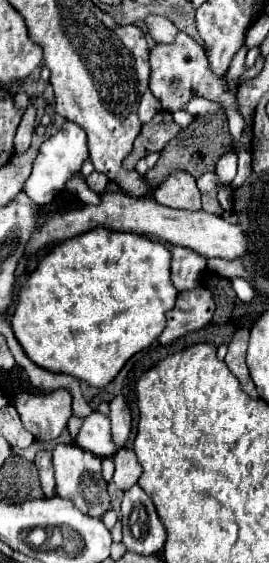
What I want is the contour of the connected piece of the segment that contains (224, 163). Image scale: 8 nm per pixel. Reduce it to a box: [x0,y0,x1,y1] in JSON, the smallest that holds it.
[216,150,238,182]

